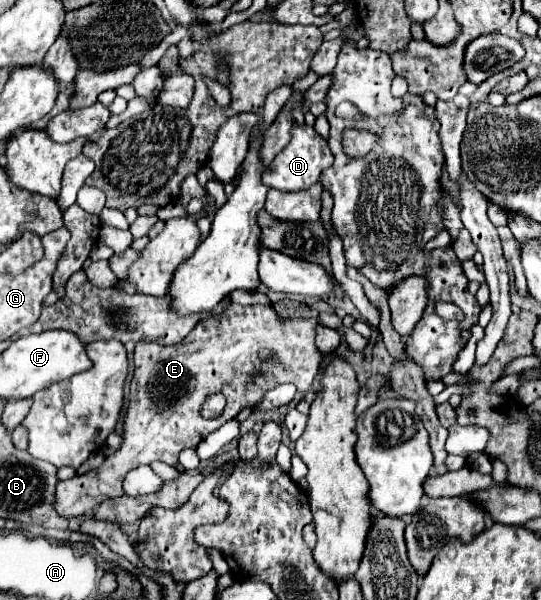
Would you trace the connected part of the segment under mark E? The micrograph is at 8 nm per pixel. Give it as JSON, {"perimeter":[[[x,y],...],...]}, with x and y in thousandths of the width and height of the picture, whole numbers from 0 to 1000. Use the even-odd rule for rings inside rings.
{"perimeter":[[[427,505],[412,522],[379,528],[360,542],[353,558],[338,565],[327,575],[298,578],[290,572],[253,572],[250,578],[250,625],[242,635],[242,658],[238,658],[238,678],[231,692],[231,722],[227,722],[227,742],[216,755],[201,758],[194,772],[183,782],[172,782],[150,795],[135,795],[124,802],[109,802],[102,815],[102,835],[98,845],[105,858],[113,862],[146,862],[146,858],[168,858],[172,848],[205,828],[224,828],[231,825],[227,818],[227,798],[231,792],[257,778],[257,775],[275,775],[279,768],[294,765],[309,775],[327,772],[327,758],[342,745],[364,745],[386,722],[405,715],[412,705],[423,698],[434,698],[438,688],[453,678],[468,678],[486,658],[519,642],[519,638],[542,638],[553,655],[564,655],[593,608],[593,585],[582,578],[582,542],[586,532],[534,532],[519,535],[516,525],[501,508],[434,508]],[[479,582],[497,582],[501,595],[482,598]],[[409,652],[420,665],[420,678],[405,698],[394,702],[364,702],[368,682],[375,668],[397,655]]]}

